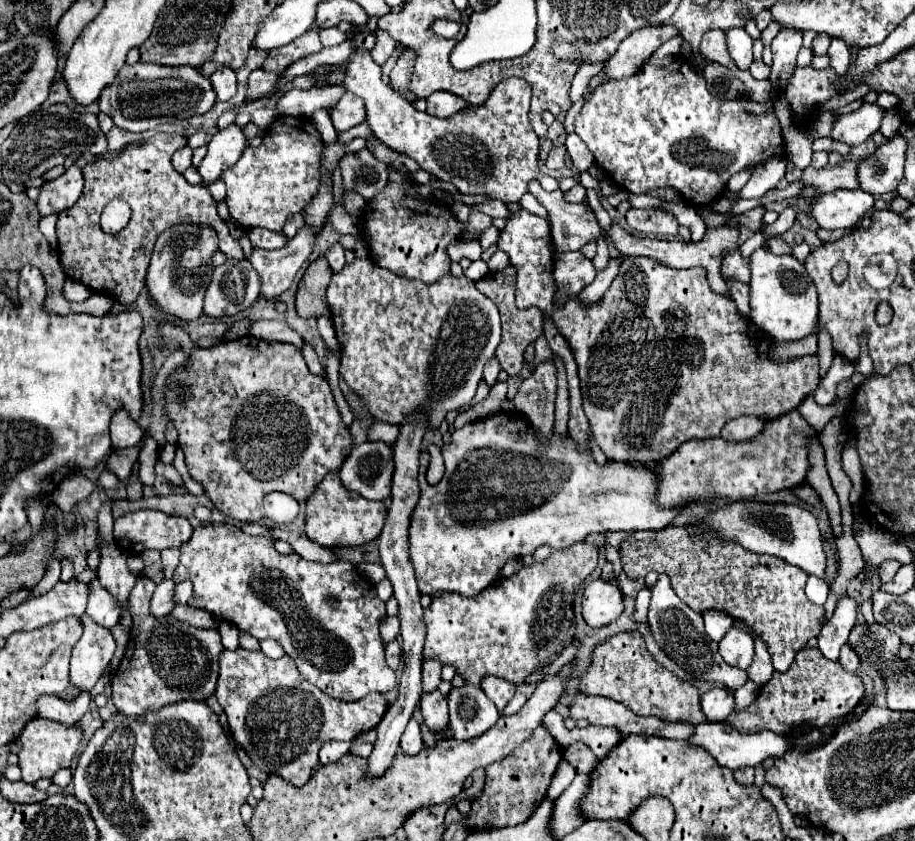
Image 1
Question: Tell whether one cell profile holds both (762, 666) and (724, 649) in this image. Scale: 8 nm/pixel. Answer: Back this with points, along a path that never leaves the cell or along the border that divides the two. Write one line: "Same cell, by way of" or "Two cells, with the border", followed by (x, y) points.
Two cells, with the border (734, 626), (749, 633), (754, 641), (755, 658), (752, 666), (747, 670)

